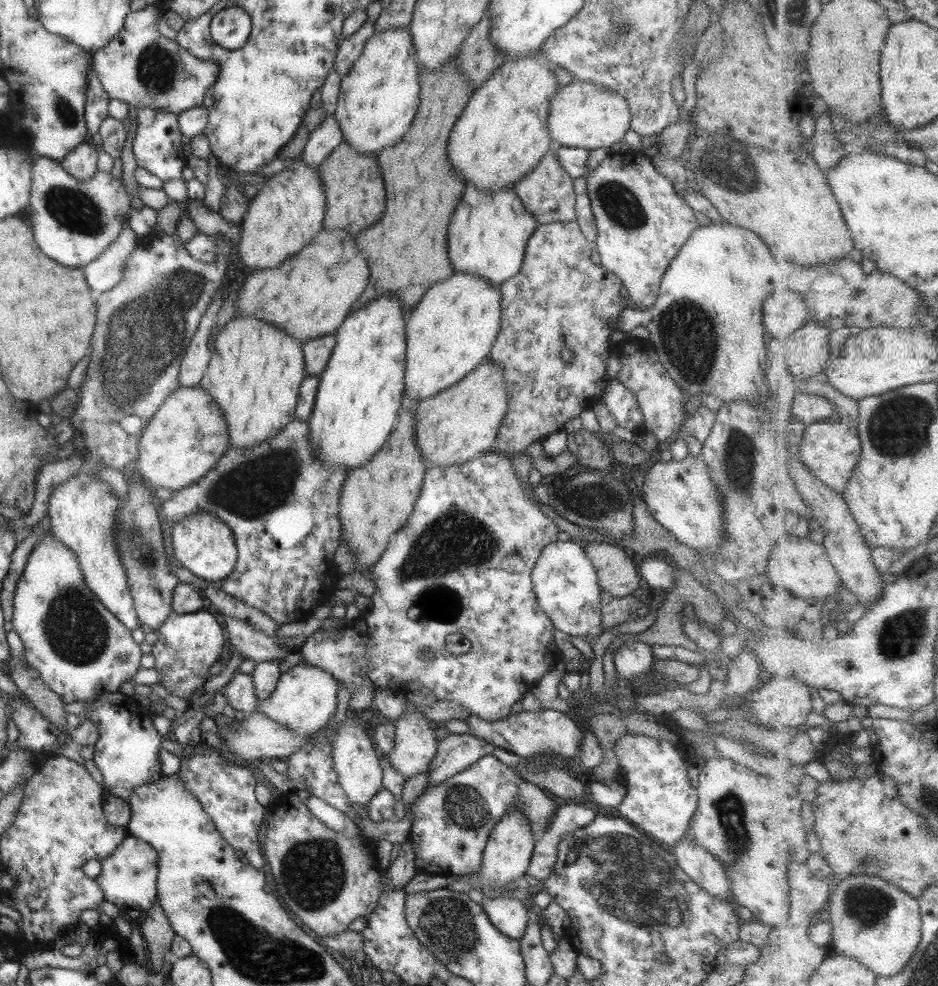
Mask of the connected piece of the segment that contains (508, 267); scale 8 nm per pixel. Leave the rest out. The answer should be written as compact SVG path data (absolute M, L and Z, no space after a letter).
M465 184L446 231L447 258L454 272L477 275L495 289L517 275L527 240L536 228L535 220L523 208L512 187L503 190L477 190Z

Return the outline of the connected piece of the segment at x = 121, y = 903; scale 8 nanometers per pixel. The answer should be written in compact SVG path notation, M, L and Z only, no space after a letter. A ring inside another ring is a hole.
M130 835L111 856L100 861L100 872L94 878L102 890L104 900L117 907L120 916L130 920L140 919L156 903L157 855L145 842Z

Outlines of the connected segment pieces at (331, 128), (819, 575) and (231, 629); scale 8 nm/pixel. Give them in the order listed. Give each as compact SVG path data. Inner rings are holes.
M328 115L311 132L299 157L310 168L317 168L327 155L342 141L342 136L332 115Z
M791 535L789 538L779 537L778 542L773 543L769 556L769 572L766 572L770 583L774 589L784 591L787 589L797 598L809 599L828 599L834 598L835 594L840 592L842 587L842 578L839 576L838 570L834 567L834 563L830 561L826 547L823 544L815 542L810 537L801 538Z
M221 614L227 630L230 650L239 652L242 660L282 662L287 652L282 652L273 643L273 637L267 636L253 626L239 619Z

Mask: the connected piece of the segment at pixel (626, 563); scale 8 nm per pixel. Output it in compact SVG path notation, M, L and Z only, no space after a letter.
M591 541L584 546L585 554L591 561L596 572L597 582L601 591L608 592L614 597L624 597L637 588L640 576L637 569L635 557L630 554L623 546L618 546L610 541Z

